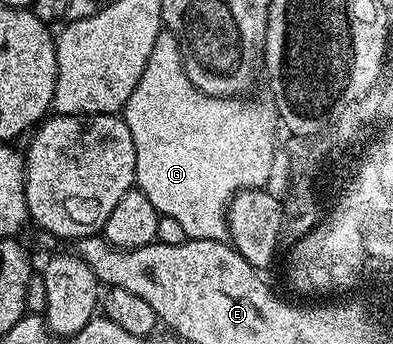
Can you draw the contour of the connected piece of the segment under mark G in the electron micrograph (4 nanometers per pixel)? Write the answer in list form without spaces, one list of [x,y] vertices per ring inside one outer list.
[[[163,30],[155,38],[155,46],[151,46],[151,54],[147,57],[147,66],[143,66],[143,74],[139,77],[139,82],[135,85],[135,90],[131,90],[131,98],[127,98],[123,109],[123,119],[127,130],[131,130],[131,142],[135,142],[135,174],[137,175],[135,184],[143,194],[147,194],[147,199],[151,201],[151,206],[167,218],[175,218],[179,226],[183,226],[186,237],[190,240],[229,240],[229,203],[232,202],[237,193],[248,188],[265,188],[268,182],[268,174],[275,163],[279,146],[272,143],[273,124],[271,123],[270,110],[264,107],[254,107],[253,98],[242,98],[239,96],[208,96],[203,94],[187,78],[185,67],[181,61],[181,45],[178,44],[176,36],[168,30]]]

